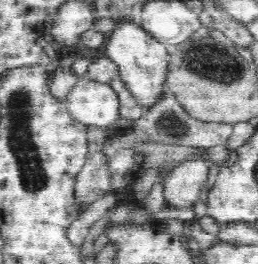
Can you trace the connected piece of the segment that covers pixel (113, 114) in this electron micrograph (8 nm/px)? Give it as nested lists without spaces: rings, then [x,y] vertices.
[[[83,76],[67,96],[66,108],[72,118],[87,127],[109,128],[120,118],[117,93],[108,83],[99,83]]]

